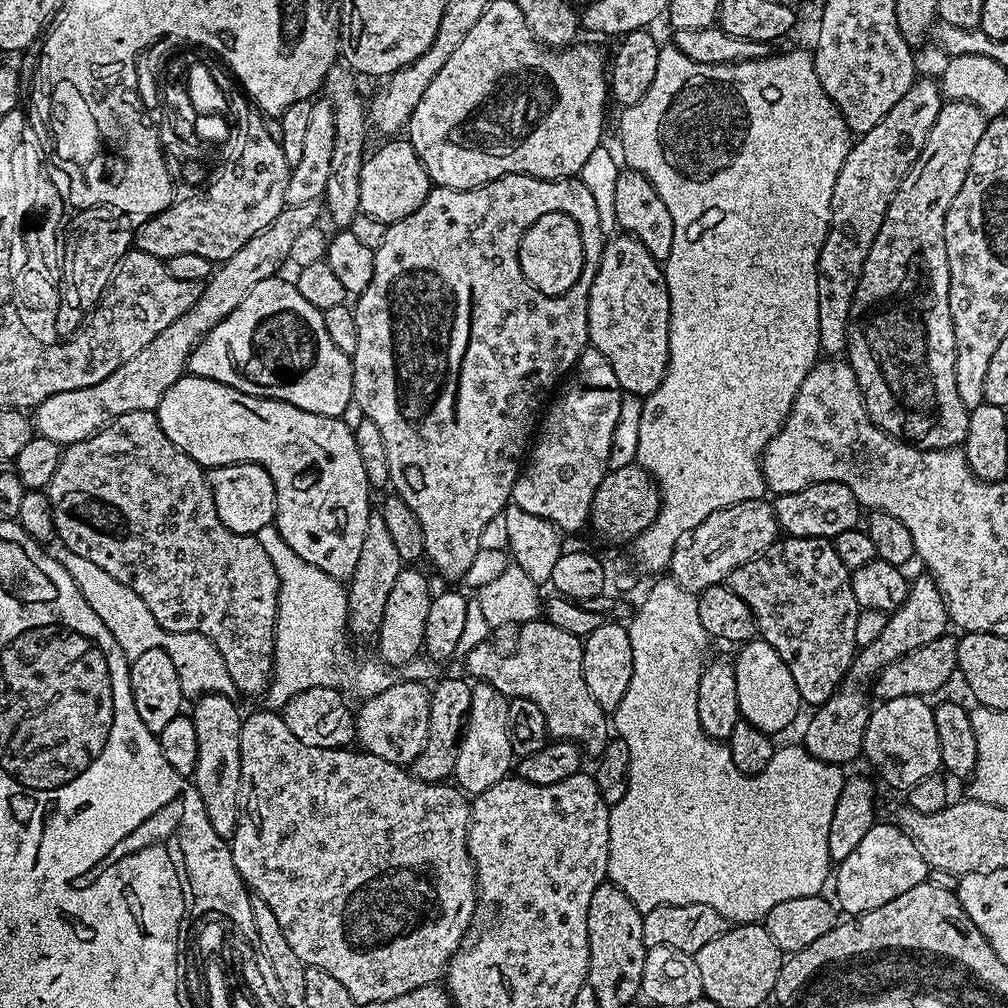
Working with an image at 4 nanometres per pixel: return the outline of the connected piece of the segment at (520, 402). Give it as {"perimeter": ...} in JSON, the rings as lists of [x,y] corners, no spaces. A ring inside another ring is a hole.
{"perimeter":[[[506,174],[502,178],[494,178],[494,182],[486,182],[480,188],[470,190],[432,187],[426,202],[422,202],[422,206],[418,206],[414,214],[406,214],[406,218],[385,227],[382,246],[374,249],[374,278],[370,278],[370,286],[359,289],[357,296],[360,297],[357,298],[356,304],[354,303],[358,326],[358,350],[354,350],[351,356],[352,398],[358,402],[358,406],[362,406],[364,419],[378,426],[382,434],[382,442],[386,442],[386,458],[390,458],[391,487],[395,495],[400,496],[402,502],[410,506],[410,510],[414,510],[418,522],[422,522],[422,538],[426,538],[424,547],[426,560],[429,560],[442,575],[449,576],[452,580],[459,581],[464,577],[471,562],[474,561],[474,556],[480,551],[480,539],[486,522],[490,522],[490,518],[501,515],[509,506],[512,487],[520,477],[522,461],[529,451],[538,417],[546,401],[553,395],[552,387],[559,382],[563,372],[568,374],[575,369],[578,358],[584,349],[589,347],[588,295],[590,286],[594,282],[594,274],[600,265],[605,243],[606,236],[598,220],[597,203],[579,178],[543,180],[526,174]],[[551,212],[565,212],[580,223],[584,234],[584,265],[578,282],[574,282],[574,286],[570,286],[566,294],[542,300],[542,293],[539,293],[522,274],[519,265],[519,247],[523,235],[530,230],[530,226],[533,226],[542,214]],[[528,300],[532,300],[534,308],[538,308],[538,304],[546,306],[548,302],[548,316],[534,316],[536,312],[530,310]]]}

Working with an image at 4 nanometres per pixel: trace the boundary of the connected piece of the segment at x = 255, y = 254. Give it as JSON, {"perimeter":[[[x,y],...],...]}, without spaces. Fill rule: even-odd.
{"perimeter":[[[317,201],[306,202],[302,206],[285,206],[242,250],[237,250],[235,254],[230,254],[208,277],[206,283],[201,287],[198,302],[182,314],[150,346],[146,346],[139,354],[134,354],[130,362],[118,366],[114,374],[102,378],[94,386],[82,386],[82,390],[66,390],[62,394],[54,394],[46,398],[34,410],[34,432],[37,436],[50,438],[50,442],[58,442],[62,446],[82,442],[86,438],[93,436],[98,430],[102,430],[110,422],[114,422],[116,416],[130,414],[134,410],[150,410],[155,412],[156,407],[162,402],[162,394],[178,382],[180,376],[185,375],[188,367],[188,355],[200,345],[204,340],[205,334],[214,330],[218,322],[222,322],[266,278],[277,275],[283,264],[289,263],[288,255],[294,247],[294,242],[298,234],[304,233],[305,230],[317,227],[316,220],[322,216],[322,208]]]}

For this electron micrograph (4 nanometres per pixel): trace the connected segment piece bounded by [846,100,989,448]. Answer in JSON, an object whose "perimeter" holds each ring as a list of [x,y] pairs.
{"perimeter":[[[948,100],[941,106],[938,110],[938,118],[934,118],[934,126],[930,126],[930,134],[926,138],[926,146],[922,146],[922,154],[918,154],[918,158],[902,178],[898,190],[892,195],[888,214],[882,222],[882,230],[878,230],[878,238],[874,238],[874,246],[870,246],[870,254],[862,266],[862,274],[856,287],[856,293],[852,295],[850,318],[848,319],[846,359],[854,370],[854,378],[858,382],[860,393],[864,399],[866,414],[873,424],[877,424],[889,436],[895,436],[897,440],[915,444],[917,448],[959,448],[966,438],[969,409],[962,406],[962,398],[958,398],[958,384],[954,382],[956,343],[954,342],[953,322],[950,318],[950,298],[948,297],[950,266],[946,258],[944,219],[950,210],[950,202],[954,202],[954,194],[958,194],[958,190],[962,190],[962,182],[966,182],[966,170],[970,170],[970,158],[986,130],[988,121],[989,117],[985,116],[982,110],[978,110],[978,106],[974,106],[965,100]]]}

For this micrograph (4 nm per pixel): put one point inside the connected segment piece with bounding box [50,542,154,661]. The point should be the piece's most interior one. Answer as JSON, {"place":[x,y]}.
{"place":[124,614]}

